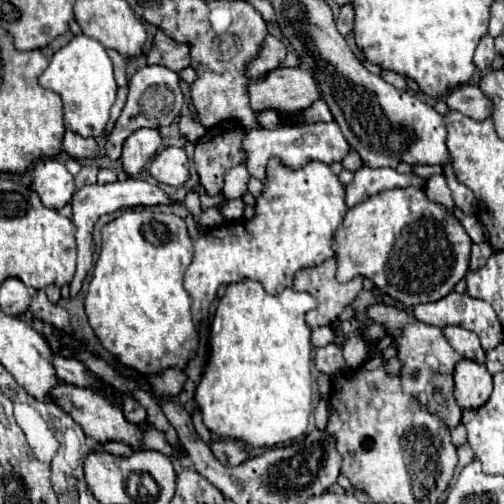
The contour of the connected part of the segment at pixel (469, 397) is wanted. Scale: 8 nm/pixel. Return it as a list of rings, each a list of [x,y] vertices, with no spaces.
[[[461,360],[455,368],[455,400],[461,410],[481,408],[493,390],[493,378],[485,366]]]

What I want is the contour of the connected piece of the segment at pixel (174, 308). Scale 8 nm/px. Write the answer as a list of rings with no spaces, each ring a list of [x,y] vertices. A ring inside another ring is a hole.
[[[125,210],[101,230],[101,236],[101,254],[85,296],[85,312],[95,336],[121,364],[137,370],[139,374],[155,376],[167,368],[183,370],[199,348],[189,310],[191,296],[183,288],[183,274],[193,260],[193,242],[187,234],[185,222],[175,214]]]

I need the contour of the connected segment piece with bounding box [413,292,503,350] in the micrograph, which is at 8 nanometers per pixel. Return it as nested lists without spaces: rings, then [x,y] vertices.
[[[451,292],[449,296],[441,298],[439,302],[433,304],[417,304],[413,306],[413,314],[419,322],[429,324],[429,326],[437,326],[437,328],[447,328],[447,326],[461,326],[465,330],[471,330],[479,336],[483,350],[491,350],[497,344],[503,342],[503,328],[497,320],[497,314],[493,314],[493,306],[479,300],[479,298],[471,298],[469,294],[459,294],[459,292]]]

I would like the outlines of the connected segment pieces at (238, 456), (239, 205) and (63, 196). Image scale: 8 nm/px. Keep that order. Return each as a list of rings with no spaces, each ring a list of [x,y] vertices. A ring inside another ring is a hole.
[[[233,440],[211,442],[209,448],[211,448],[213,456],[215,456],[221,464],[225,464],[225,466],[239,466],[239,464],[243,464],[245,460],[249,460],[249,454],[247,454],[241,446],[237,446],[237,442],[233,442]]]
[[[235,198],[235,200],[223,200],[219,204],[219,210],[223,214],[225,220],[241,220],[243,216],[243,200],[241,198]]]
[[[51,158],[39,160],[33,168],[31,174],[31,190],[35,190],[41,198],[41,202],[47,208],[63,208],[73,192],[75,192],[75,184],[73,184],[73,176],[67,172],[67,168]]]

